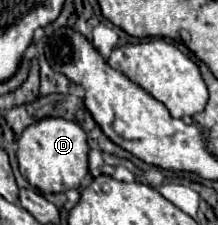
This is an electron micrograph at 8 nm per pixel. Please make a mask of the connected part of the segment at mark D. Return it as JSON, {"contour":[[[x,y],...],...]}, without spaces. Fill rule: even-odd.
{"contour":[[[46,117],[30,127],[18,139],[16,159],[22,177],[40,193],[64,193],[80,187],[80,181],[88,173],[88,143],[86,133],[74,121],[62,117]]]}

